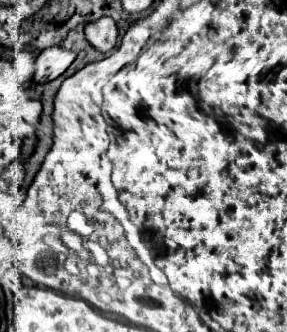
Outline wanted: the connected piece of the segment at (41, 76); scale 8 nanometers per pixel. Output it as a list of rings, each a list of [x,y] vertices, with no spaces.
[[[52,46],[52,48],[44,50],[36,62],[36,80],[50,82],[50,80],[62,76],[66,72],[66,68],[74,62],[74,58],[76,58],[74,52],[68,52],[60,46]]]

